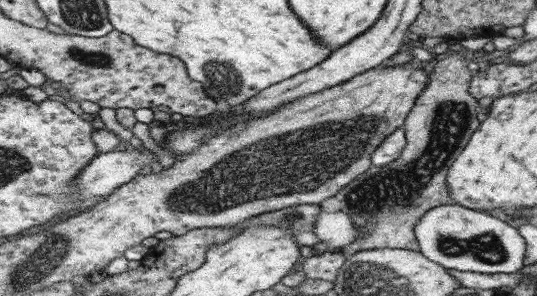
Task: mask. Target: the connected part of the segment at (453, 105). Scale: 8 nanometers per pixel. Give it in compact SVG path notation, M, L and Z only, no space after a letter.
M461 49L434 62L431 82L420 93L415 109L402 126L407 133L407 146L400 158L379 167L373 165L335 196L341 203L340 211L350 216L358 230L366 230L366 235L339 252L350 257L364 250L382 248L420 251L416 225L433 209L456 204L448 190L448 175L482 124L478 118L480 102L471 93L476 75L468 68L472 54Z

